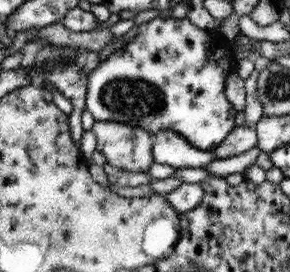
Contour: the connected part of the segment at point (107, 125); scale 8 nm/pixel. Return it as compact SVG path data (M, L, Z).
M95 121L96 150L111 166L129 172L147 173L154 163L153 134L137 125L122 122Z

